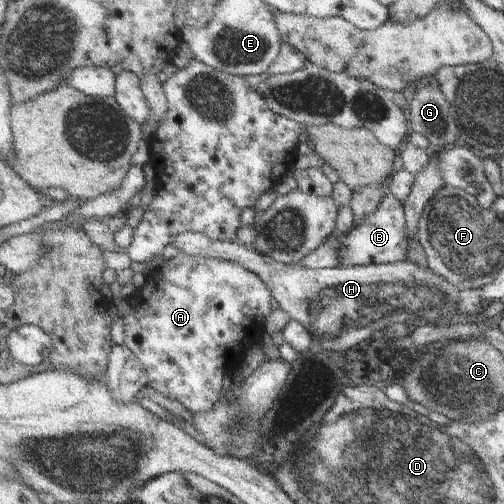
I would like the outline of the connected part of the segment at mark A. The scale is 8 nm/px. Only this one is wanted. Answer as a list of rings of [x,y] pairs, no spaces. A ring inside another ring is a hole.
[[[179,253],[160,266],[159,270],[153,270],[147,276],[146,283],[142,287],[137,288],[131,295],[124,298],[117,297],[112,300],[123,319],[125,330],[124,342],[139,357],[139,360],[143,362],[145,372],[149,376],[149,386],[162,396],[177,400],[177,402],[180,402],[189,412],[195,415],[213,410],[215,405],[221,400],[221,396],[223,396],[223,382],[225,382],[225,371],[230,367],[237,368],[242,365],[243,356],[248,349],[260,340],[259,334],[266,332],[265,321],[269,320],[273,314],[273,299],[271,289],[263,278],[257,273],[251,272],[245,266],[241,266],[241,264]]]

